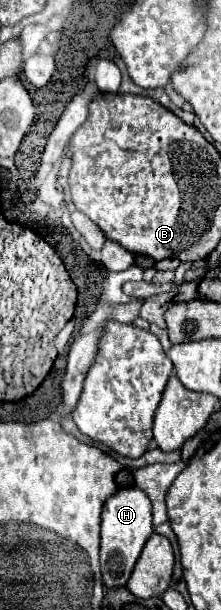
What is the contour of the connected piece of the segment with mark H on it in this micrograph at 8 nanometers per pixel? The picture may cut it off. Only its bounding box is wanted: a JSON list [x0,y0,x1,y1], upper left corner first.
[99,486,153,588]

